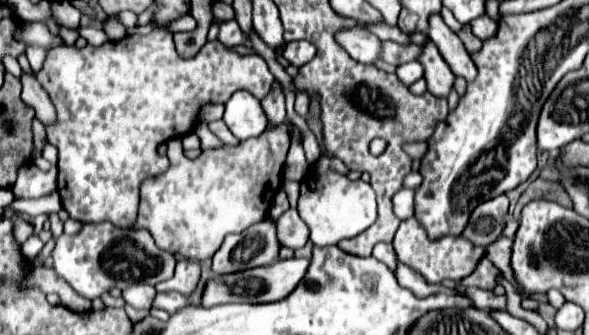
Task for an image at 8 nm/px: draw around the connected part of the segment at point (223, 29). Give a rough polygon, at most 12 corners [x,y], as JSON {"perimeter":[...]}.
{"perimeter":[[234,19],[220,25],[218,39],[226,47],[252,47]]}

